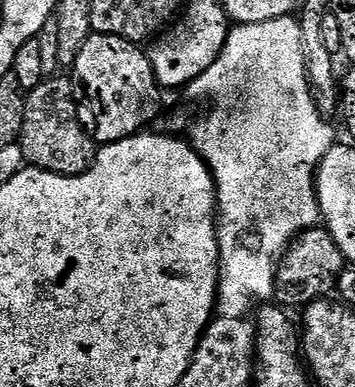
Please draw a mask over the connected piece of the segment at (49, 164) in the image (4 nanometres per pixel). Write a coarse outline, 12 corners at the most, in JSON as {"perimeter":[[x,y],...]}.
{"perimeter":[[71,78],[26,95],[27,166],[81,175],[98,150]]}

